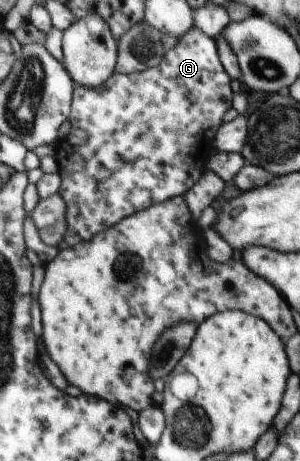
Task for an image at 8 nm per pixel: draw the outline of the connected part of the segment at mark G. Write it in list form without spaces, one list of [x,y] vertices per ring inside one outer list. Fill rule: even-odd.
[[[197,27],[188,30],[179,40],[175,47],[163,55],[161,62],[156,67],[145,69],[141,72],[131,74],[121,74],[114,72],[109,80],[106,80],[97,88],[75,88],[72,92],[72,105],[70,108],[71,123],[70,133],[66,140],[55,142],[55,156],[58,162],[58,173],[61,177],[59,194],[65,201],[68,222],[70,230],[65,231],[64,237],[59,244],[58,249],[71,248],[79,243],[91,240],[99,232],[103,232],[106,228],[112,227],[115,222],[119,222],[125,216],[131,216],[133,212],[139,212],[162,202],[171,200],[173,197],[184,196],[184,194],[199,182],[205,170],[210,157],[215,153],[214,136],[217,129],[224,122],[224,114],[232,107],[231,90],[232,78],[225,72],[221,64],[216,40],[208,37],[204,32],[201,32]]]

